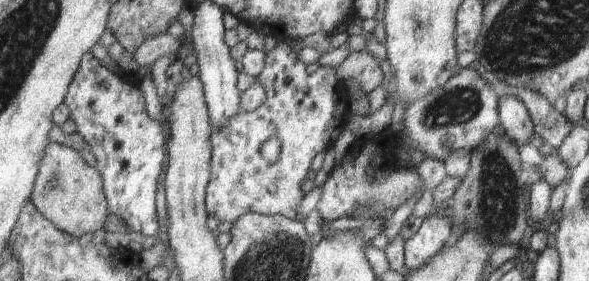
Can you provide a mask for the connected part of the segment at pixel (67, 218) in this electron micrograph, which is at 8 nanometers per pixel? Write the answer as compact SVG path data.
M50 141L45 149L45 155L40 163L39 176L35 189L30 198L38 207L38 210L52 221L57 227L75 236L77 239L86 234L98 234L100 230L105 230L105 224L111 215L111 207L104 192L103 175L96 168L88 165L88 162L78 154L76 150L68 148L62 144Z

